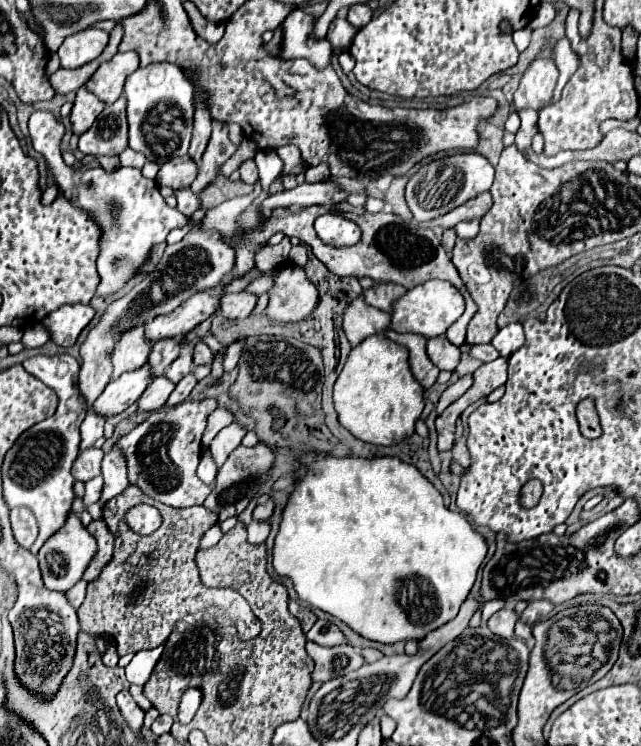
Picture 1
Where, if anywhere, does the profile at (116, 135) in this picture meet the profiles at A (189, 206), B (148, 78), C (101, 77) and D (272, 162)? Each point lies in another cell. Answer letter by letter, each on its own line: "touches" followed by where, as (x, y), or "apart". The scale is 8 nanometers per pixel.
A: apart
B: touches (127, 119)
C: touches (115, 101)
D: apart

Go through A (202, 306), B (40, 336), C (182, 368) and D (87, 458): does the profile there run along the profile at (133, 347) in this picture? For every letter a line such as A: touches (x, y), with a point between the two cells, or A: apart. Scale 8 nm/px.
A: touches (145, 337)
B: apart
C: apart
D: apart

